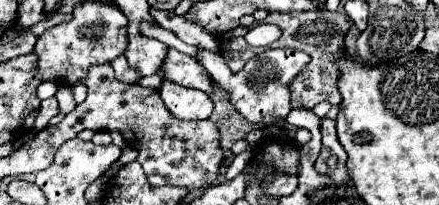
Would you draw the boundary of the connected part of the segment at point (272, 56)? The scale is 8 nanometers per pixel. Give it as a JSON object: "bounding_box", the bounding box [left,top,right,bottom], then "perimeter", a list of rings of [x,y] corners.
{"bounding_box":[197,47,309,125],"perimeter":[[[283,47],[283,49],[267,49],[265,53],[253,57],[237,75],[229,71],[225,65],[225,59],[219,53],[213,51],[201,51],[197,49],[197,57],[201,65],[207,69],[207,73],[213,77],[213,81],[231,95],[231,103],[235,109],[249,121],[257,125],[277,125],[285,121],[285,117],[291,111],[291,91],[289,83],[291,79],[309,63],[309,55],[303,51],[293,51],[293,47]]]}

